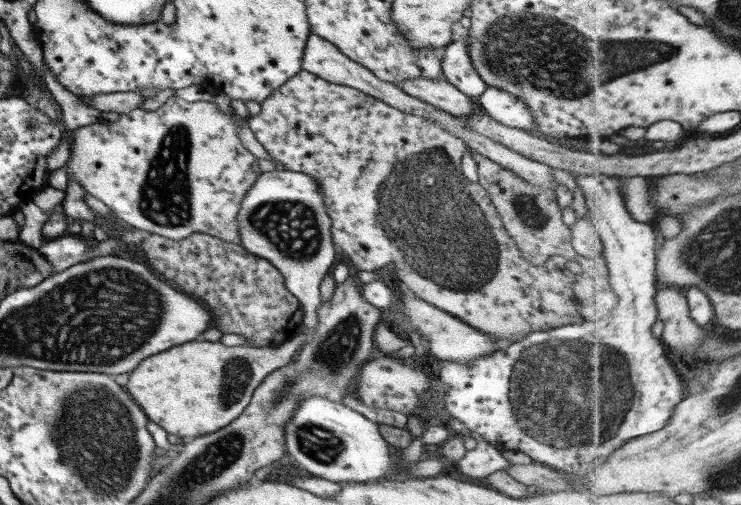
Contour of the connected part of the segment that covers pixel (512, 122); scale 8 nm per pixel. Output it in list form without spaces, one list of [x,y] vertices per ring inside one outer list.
[[[487,86],[484,94],[476,102],[484,108],[486,115],[503,125],[543,137],[542,133],[536,132],[537,122],[529,106],[516,100],[512,94],[496,86]]]

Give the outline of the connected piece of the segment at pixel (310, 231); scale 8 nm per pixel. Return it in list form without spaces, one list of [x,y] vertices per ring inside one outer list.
[[[291,170],[262,172],[246,193],[236,220],[240,245],[271,262],[283,274],[286,288],[303,306],[306,333],[312,334],[319,323],[320,282],[327,272],[334,272],[334,264],[339,260],[321,184],[309,174]]]

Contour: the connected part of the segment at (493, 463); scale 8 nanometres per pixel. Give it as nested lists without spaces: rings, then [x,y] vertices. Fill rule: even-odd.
[[[477,433],[474,435],[478,442],[476,448],[467,451],[457,464],[460,472],[472,478],[486,478],[500,470],[506,470],[511,463],[502,456],[501,451],[491,446]]]

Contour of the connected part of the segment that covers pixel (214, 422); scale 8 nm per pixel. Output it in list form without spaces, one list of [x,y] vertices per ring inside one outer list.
[[[298,331],[296,335],[289,335],[282,344],[274,347],[248,347],[246,344],[231,347],[224,346],[220,341],[185,342],[174,346],[172,350],[166,350],[164,354],[154,354],[152,358],[140,362],[140,366],[130,372],[129,381],[124,388],[146,412],[145,416],[162,426],[166,433],[184,439],[199,438],[213,434],[236,420],[250,404],[254,389],[264,382],[271,372],[292,362],[295,353],[308,341],[308,336]]]

